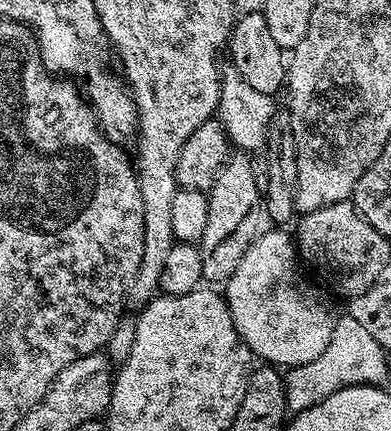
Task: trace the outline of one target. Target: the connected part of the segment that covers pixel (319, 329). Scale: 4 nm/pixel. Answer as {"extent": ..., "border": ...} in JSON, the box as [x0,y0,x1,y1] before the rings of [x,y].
{"extent":[226,226,337,369],"border":[[[280,226],[271,230],[273,232],[261,231],[246,254],[242,254],[238,270],[234,270],[234,274],[226,282],[226,299],[234,318],[234,326],[253,357],[260,359],[261,356],[264,359],[261,361],[269,365],[284,364],[283,367],[289,369],[302,362],[311,362],[313,358],[318,358],[318,354],[322,354],[322,350],[326,350],[326,345],[334,334],[337,313],[332,312],[331,306],[320,297],[319,290],[300,273],[301,265],[298,263],[298,249],[293,233]]]}

